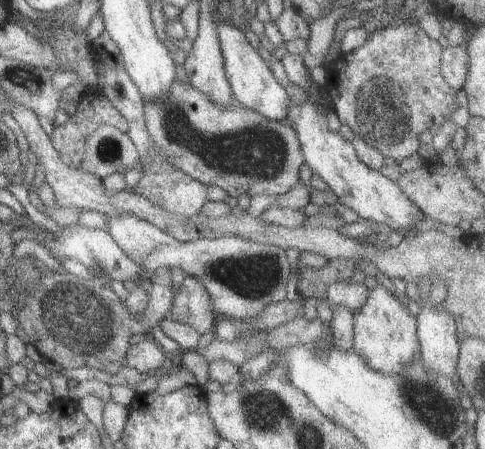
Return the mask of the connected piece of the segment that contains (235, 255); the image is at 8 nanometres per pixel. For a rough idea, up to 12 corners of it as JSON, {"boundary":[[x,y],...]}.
{"boundary":[[131,214],[105,230],[143,270],[179,266],[213,312],[255,318],[285,298],[283,248],[179,242]]}

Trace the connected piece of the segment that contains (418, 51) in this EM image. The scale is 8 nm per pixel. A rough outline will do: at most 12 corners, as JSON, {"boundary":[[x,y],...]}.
{"boundary":[[389,24],[327,64],[331,110],[387,162],[457,108],[441,48]]}

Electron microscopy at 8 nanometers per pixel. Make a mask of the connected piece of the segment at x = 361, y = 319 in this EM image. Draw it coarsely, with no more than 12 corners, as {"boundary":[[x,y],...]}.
{"boundary":[[381,284],[353,314],[353,350],[397,376],[419,354],[415,316]]}

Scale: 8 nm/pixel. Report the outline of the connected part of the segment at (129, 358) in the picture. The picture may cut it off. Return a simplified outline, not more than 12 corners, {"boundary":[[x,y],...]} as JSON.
{"boundary":[[151,336],[129,346],[123,364],[137,372],[157,372],[163,348]]}

